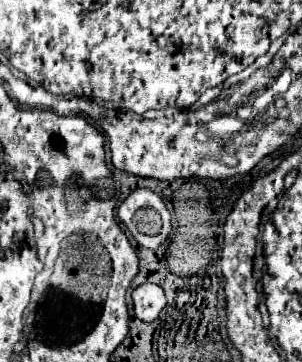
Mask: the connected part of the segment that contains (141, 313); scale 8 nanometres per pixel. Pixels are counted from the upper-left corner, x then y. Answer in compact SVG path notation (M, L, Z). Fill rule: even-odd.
M142 283L132 291L134 301L134 317L140 321L154 321L166 305L164 291L160 285Z

